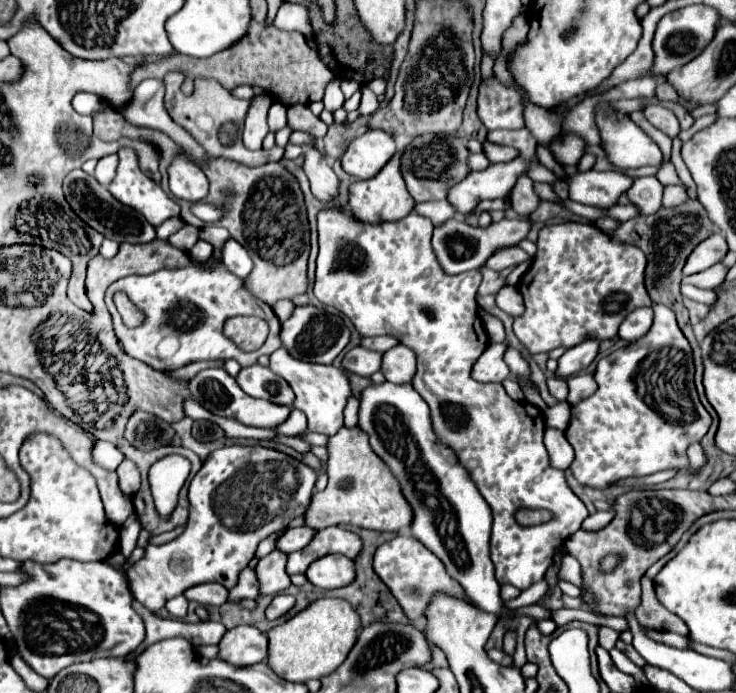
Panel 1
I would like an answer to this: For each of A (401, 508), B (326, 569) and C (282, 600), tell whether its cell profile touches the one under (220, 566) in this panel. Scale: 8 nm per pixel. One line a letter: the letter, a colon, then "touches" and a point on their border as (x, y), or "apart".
A: touches (309, 503)
B: apart
C: apart

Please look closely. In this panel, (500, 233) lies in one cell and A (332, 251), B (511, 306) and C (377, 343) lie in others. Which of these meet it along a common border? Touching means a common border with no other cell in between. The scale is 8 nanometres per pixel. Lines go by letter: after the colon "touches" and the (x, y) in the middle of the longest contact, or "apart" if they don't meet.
A: touches (439, 261)
B: apart
C: apart

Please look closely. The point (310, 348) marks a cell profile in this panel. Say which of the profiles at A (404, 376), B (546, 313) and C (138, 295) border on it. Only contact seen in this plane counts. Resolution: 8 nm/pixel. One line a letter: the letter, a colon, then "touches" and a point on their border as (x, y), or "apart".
A: apart
B: apart
C: touches (279, 333)

